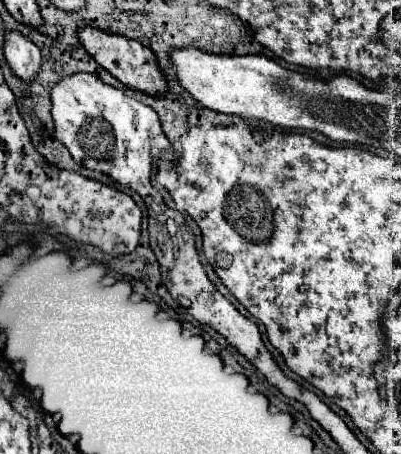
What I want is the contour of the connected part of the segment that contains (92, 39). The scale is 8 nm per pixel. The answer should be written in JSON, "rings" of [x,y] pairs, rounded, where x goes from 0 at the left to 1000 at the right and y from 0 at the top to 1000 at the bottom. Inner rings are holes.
{"rings":[[[232,57],[197,62],[192,84],[207,97],[207,106],[237,128],[237,137],[247,145],[257,145],[262,154],[272,154],[317,194],[352,198],[352,203],[367,203],[377,211],[416,203],[416,185],[406,176],[406,163],[401,163],[392,137],[387,137],[387,119],[372,115],[372,106],[357,101],[352,93],[337,93],[337,88],[322,88],[302,75],[262,70],[262,66],[247,66],[247,62],[232,62]]]}

